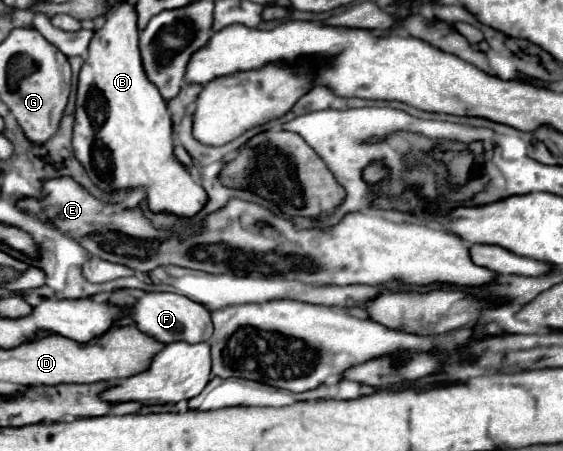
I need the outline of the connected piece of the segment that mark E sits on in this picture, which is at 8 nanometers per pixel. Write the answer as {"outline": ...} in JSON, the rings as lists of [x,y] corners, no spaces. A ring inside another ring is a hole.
{"outline":[[[56,178],[44,182],[44,198],[34,200],[26,198],[18,202],[18,208],[42,222],[50,220],[62,234],[76,240],[80,246],[84,246],[92,256],[98,256],[108,262],[116,262],[122,266],[128,266],[138,272],[150,272],[158,266],[164,266],[166,262],[174,262],[176,266],[186,266],[194,270],[204,270],[210,274],[240,274],[240,276],[262,276],[262,278],[286,278],[286,280],[302,280],[312,284],[372,284],[380,286],[392,280],[402,280],[402,284],[408,286],[430,286],[430,284],[454,284],[454,286],[466,286],[466,288],[480,288],[498,278],[496,272],[476,266],[470,258],[470,248],[466,242],[446,230],[434,230],[420,224],[410,222],[392,222],[382,218],[374,212],[352,212],[344,216],[344,220],[332,228],[326,230],[298,230],[290,220],[274,216],[272,212],[264,210],[258,204],[244,202],[244,200],[230,200],[222,210],[216,214],[210,214],[206,218],[206,232],[192,238],[178,242],[170,232],[156,230],[140,212],[140,208],[126,208],[118,214],[102,214],[104,204],[90,196],[78,182],[72,178]]]}

